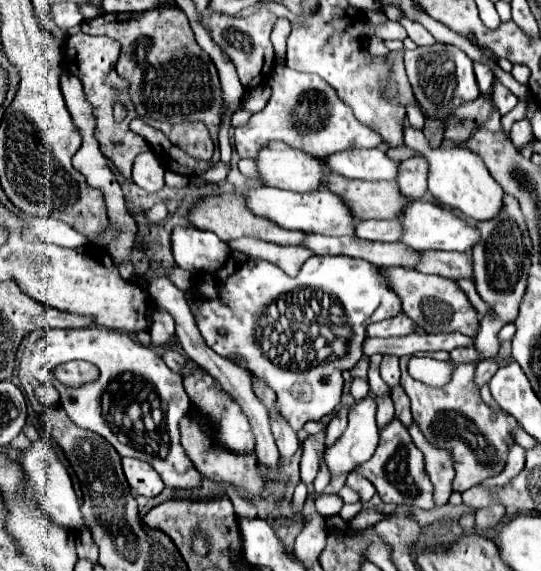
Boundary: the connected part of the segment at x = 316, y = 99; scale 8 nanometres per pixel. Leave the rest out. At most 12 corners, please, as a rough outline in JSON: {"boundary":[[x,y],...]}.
{"boundary":[[277,64],[271,98],[235,130],[239,158],[273,140],[315,156],[377,148],[323,78]]}

